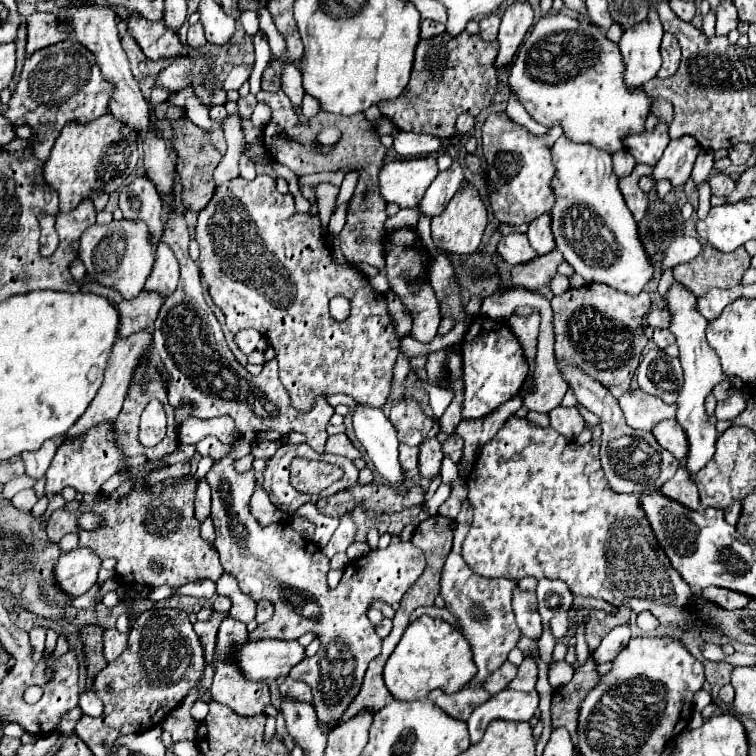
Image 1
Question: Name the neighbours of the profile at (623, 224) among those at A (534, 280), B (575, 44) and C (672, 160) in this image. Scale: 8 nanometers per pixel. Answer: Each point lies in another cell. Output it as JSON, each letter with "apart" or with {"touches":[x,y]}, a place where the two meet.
{"A":{"touches":[560,253]},"B":{"touches":[586,143]},"C":"apart"}

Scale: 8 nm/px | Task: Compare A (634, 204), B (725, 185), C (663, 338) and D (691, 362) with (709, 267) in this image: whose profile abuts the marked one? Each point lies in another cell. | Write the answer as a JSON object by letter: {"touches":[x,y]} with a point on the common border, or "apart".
{"A":"apart","B":"apart","C":"apart","D":{"touches":[687,288]}}

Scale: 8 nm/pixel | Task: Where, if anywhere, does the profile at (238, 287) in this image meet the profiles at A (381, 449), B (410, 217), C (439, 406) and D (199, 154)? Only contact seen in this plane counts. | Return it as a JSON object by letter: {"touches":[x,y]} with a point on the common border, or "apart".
{"A":{"touches":[368,406]},"B":"apart","C":"apart","D":{"touches":[209,200]}}

